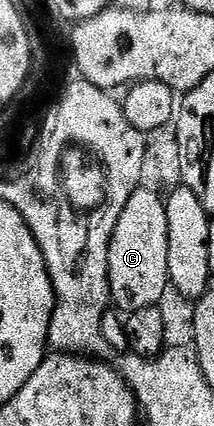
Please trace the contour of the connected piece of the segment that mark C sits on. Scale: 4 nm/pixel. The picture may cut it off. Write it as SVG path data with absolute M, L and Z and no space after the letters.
M141 187L126 199L126 207L122 207L122 215L118 215L118 223L110 239L108 252L108 288L110 301L124 312L131 315L151 305L158 305L162 293L166 291L168 280L168 264L166 263L166 247L168 246L168 228L166 227L165 198L156 194L152 187Z

